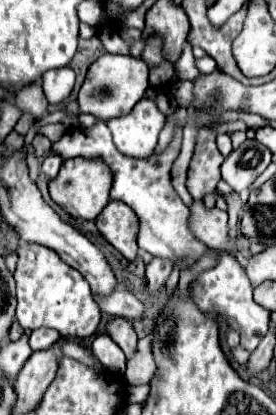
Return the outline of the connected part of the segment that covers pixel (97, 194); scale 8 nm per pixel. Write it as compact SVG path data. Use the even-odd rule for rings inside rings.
M71 158L71 160L63 160L57 178L49 182L49 194L53 202L57 202L73 218L93 220L101 214L101 210L109 202L111 184L113 184L113 172L101 158Z

